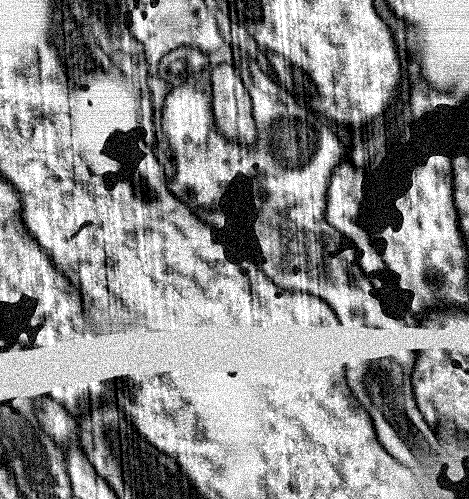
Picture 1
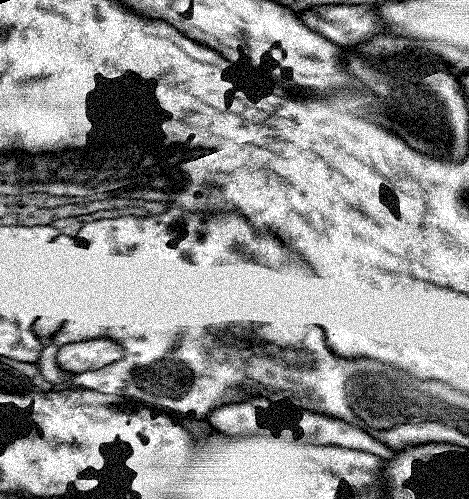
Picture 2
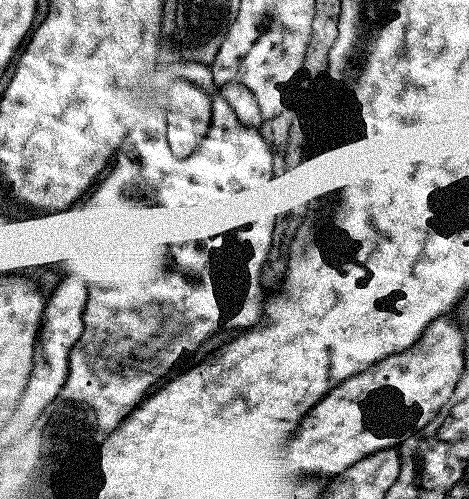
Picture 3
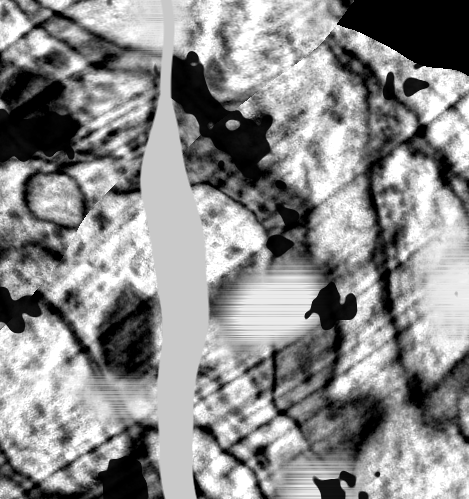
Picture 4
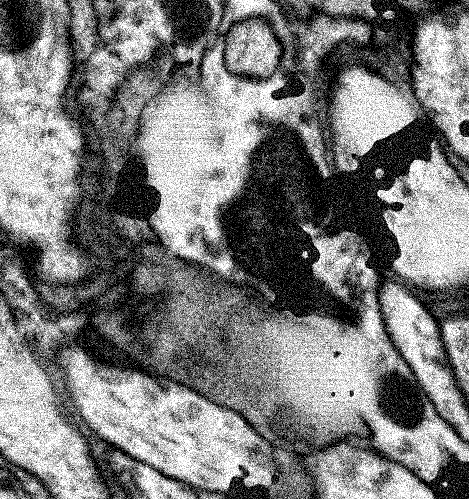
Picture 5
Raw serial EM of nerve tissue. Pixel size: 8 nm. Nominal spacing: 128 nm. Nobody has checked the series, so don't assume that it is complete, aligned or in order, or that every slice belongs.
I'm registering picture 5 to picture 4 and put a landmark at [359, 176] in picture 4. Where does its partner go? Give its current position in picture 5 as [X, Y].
[80, 302]

